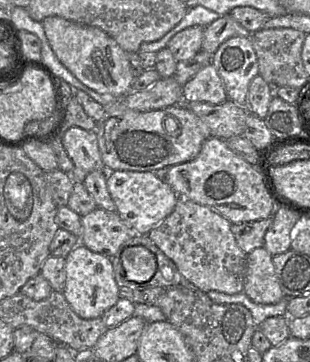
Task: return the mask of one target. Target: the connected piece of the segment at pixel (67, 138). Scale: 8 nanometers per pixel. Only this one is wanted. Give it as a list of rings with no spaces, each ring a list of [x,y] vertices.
[[[70,127],[63,135],[62,144],[74,163],[71,177],[74,182],[83,183],[93,171],[105,171],[95,131]]]

